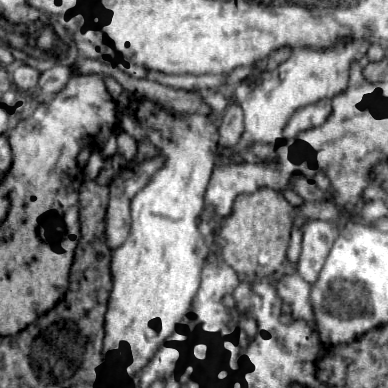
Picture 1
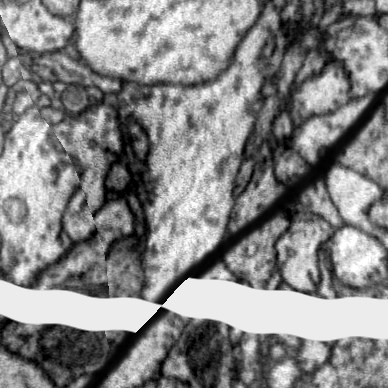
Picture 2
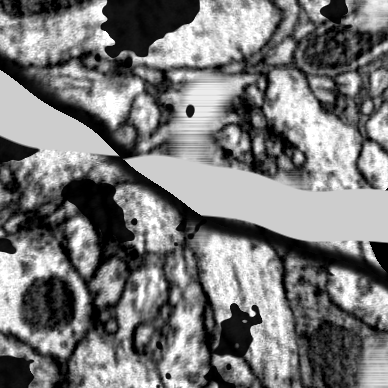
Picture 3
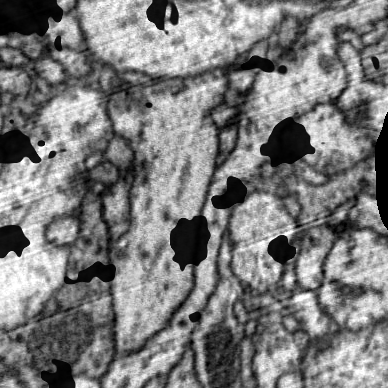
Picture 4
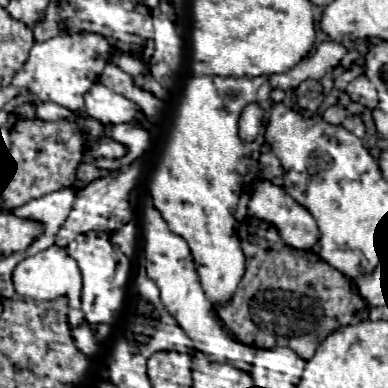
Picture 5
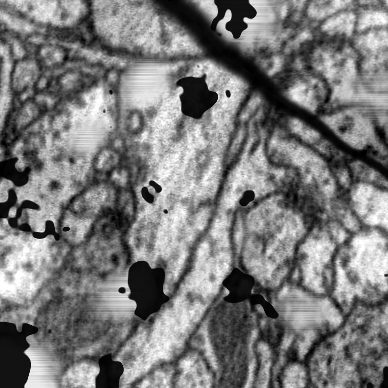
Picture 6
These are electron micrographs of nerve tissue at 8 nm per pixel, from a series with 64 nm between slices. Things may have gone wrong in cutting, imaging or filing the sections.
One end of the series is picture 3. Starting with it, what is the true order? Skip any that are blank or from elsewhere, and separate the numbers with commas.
3, 1, 4, 6, 2, 5

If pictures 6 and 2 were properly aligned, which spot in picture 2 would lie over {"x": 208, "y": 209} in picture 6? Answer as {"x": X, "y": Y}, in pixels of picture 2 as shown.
{"x": 218, "y": 231}

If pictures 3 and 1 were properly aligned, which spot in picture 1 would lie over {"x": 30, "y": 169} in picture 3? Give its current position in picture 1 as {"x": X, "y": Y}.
{"x": 367, "y": 166}

